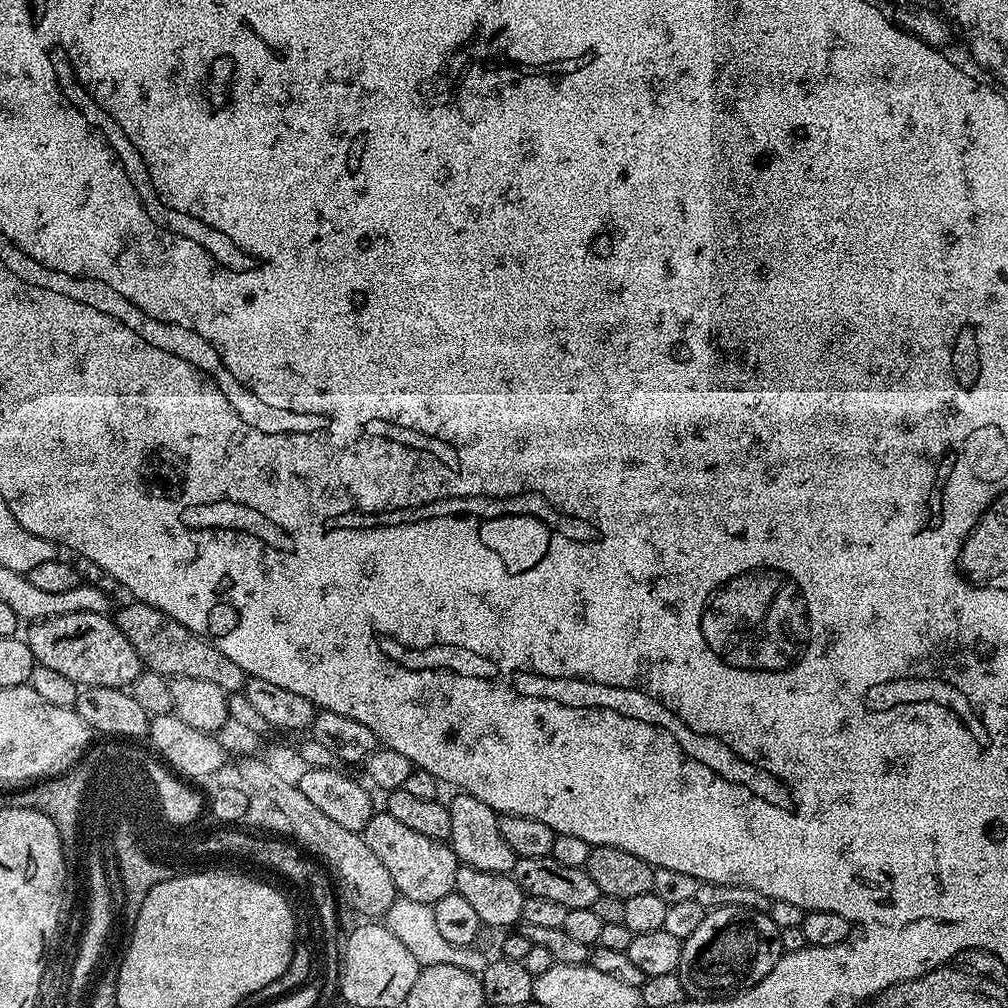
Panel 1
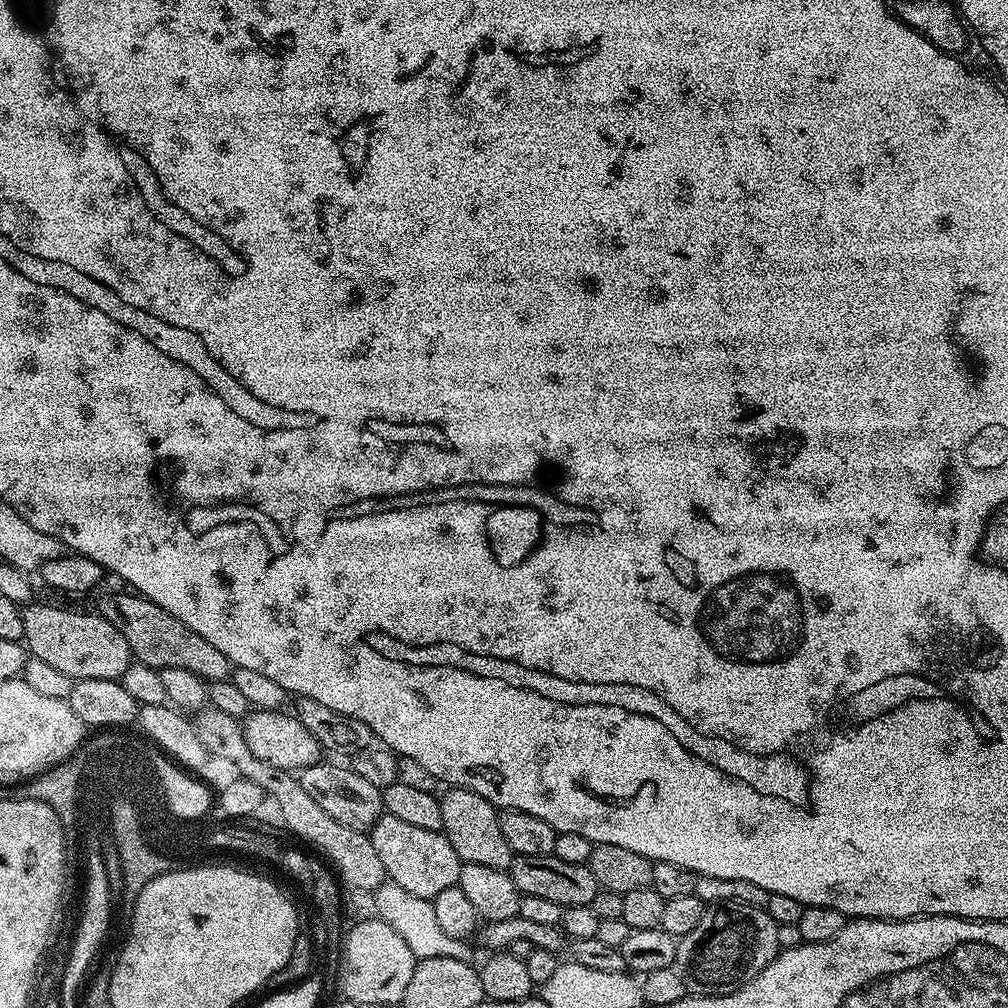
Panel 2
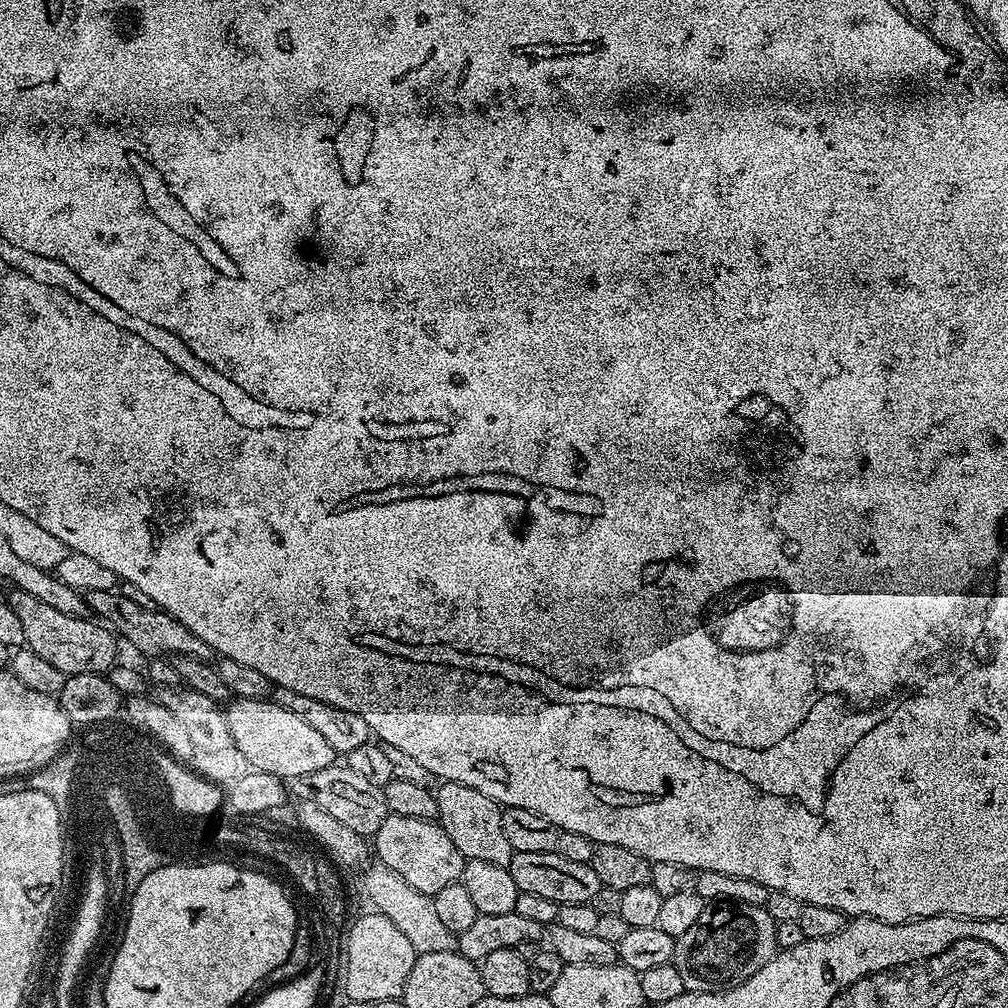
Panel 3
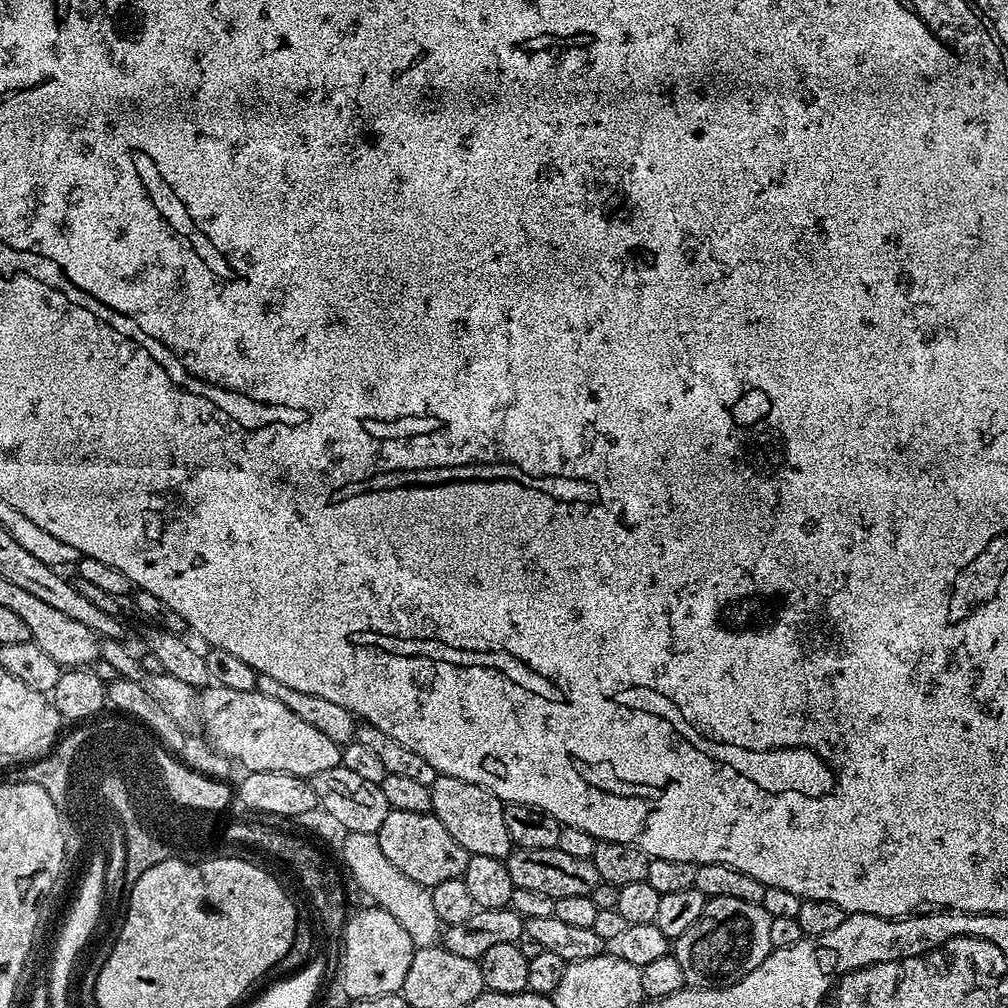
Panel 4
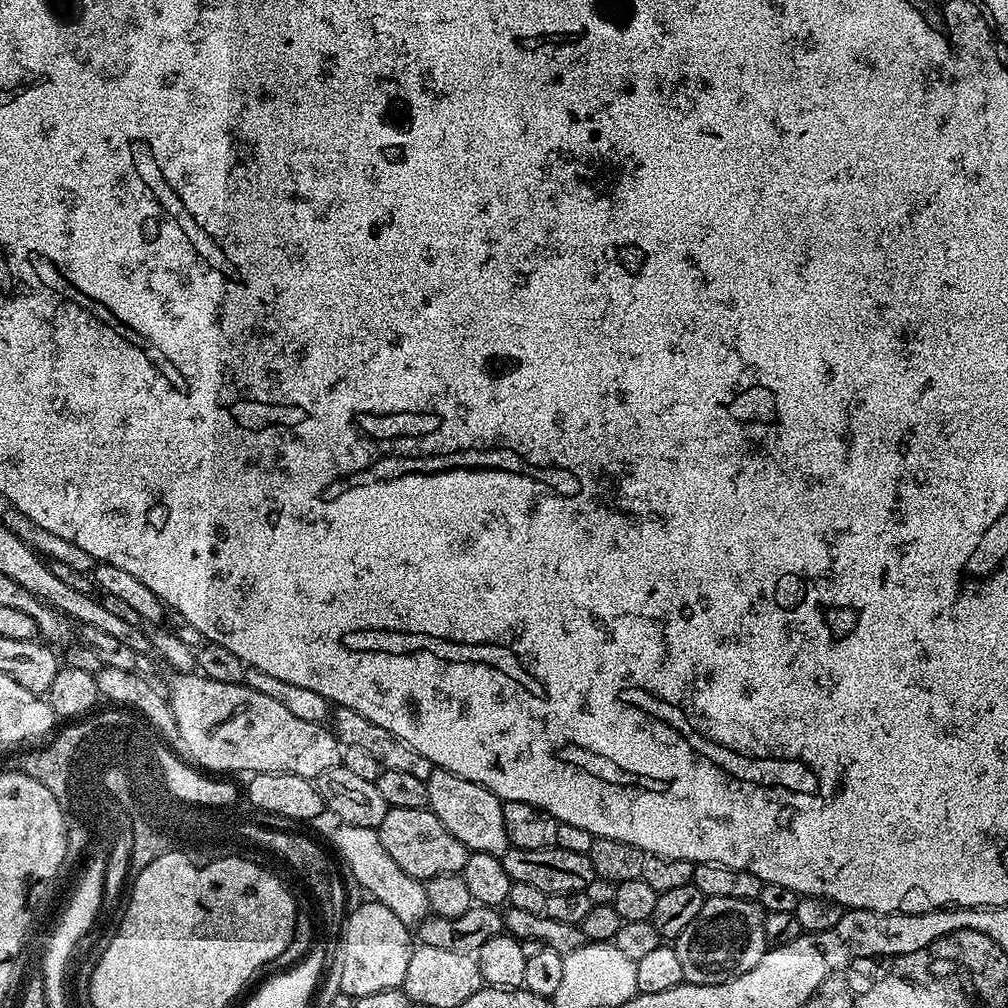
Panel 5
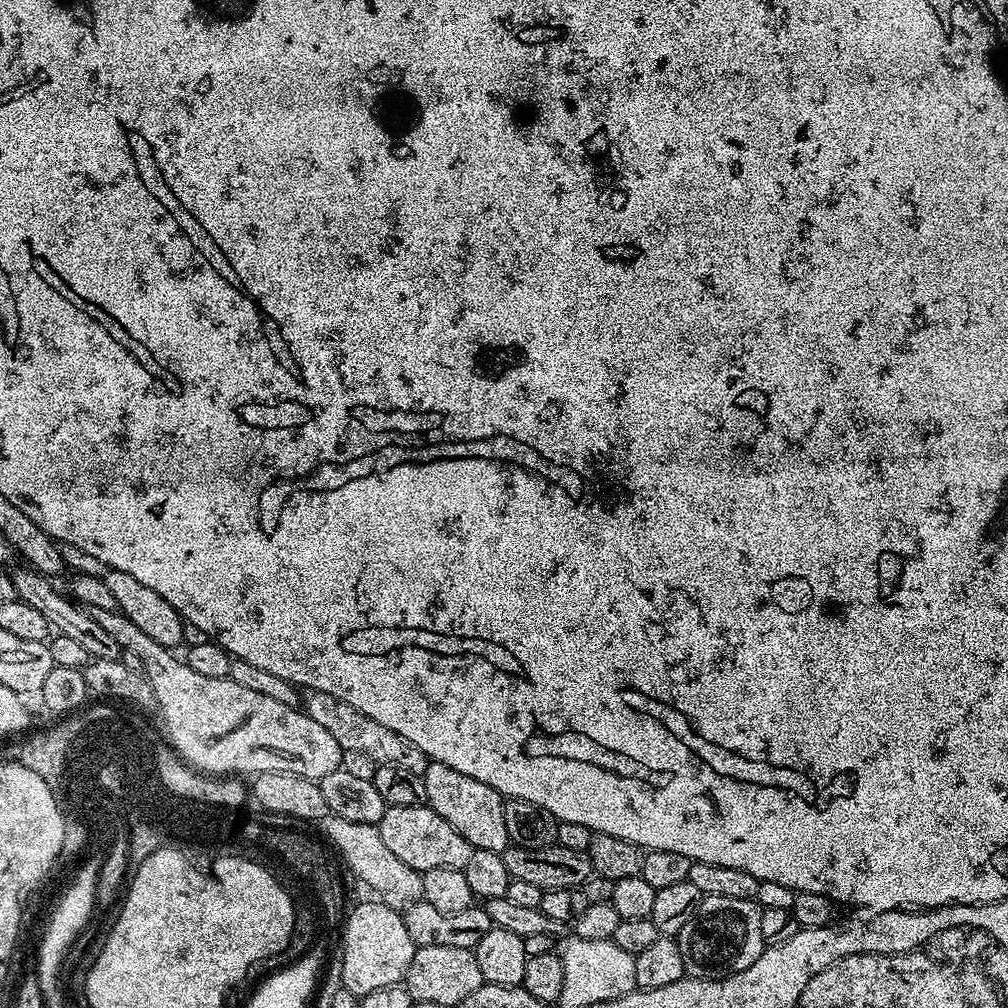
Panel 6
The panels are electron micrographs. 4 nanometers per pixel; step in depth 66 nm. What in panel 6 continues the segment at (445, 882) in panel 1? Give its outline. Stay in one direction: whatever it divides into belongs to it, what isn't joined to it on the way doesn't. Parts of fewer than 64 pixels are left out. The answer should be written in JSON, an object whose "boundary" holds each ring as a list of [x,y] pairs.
{"boundary":[[[421,802],[414,806],[385,807],[379,825],[382,842],[398,857],[401,862],[406,862],[410,870],[424,873],[426,870],[464,870],[468,865],[472,847],[442,814]]]}

